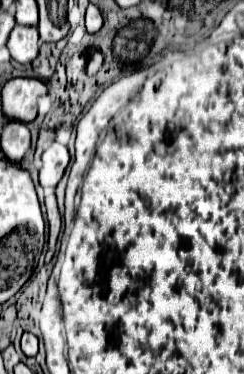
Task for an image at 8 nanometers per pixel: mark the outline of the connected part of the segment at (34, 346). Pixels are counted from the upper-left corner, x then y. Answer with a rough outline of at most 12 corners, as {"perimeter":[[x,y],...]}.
{"perimeter":[[23,333],[20,346],[27,357],[35,357],[39,340],[33,333]]}

